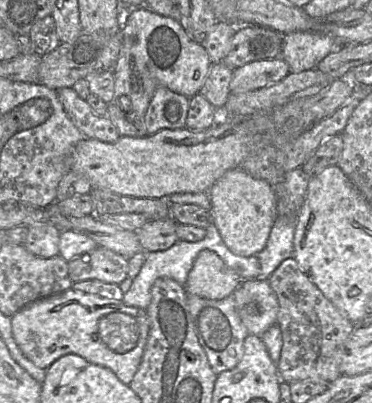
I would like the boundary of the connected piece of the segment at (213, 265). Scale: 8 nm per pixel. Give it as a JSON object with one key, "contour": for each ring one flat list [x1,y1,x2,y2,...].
{"contour":[[202,250,194,261,185,283,188,295,222,300,241,284,242,278,211,250]]}

